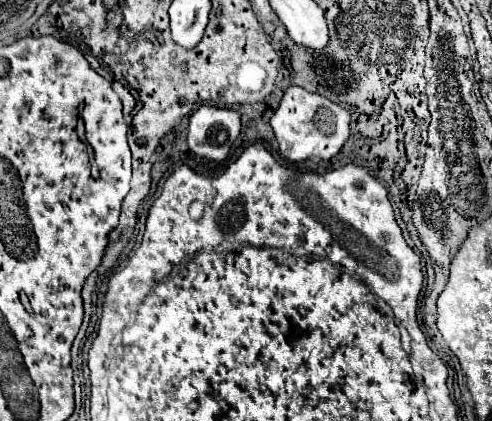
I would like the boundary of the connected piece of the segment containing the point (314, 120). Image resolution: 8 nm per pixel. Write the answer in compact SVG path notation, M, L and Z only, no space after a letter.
M290 85L284 91L270 123L280 145L280 155L288 161L302 161L312 157L330 159L342 149L350 135L350 113L346 109L320 93L306 91L298 85Z

